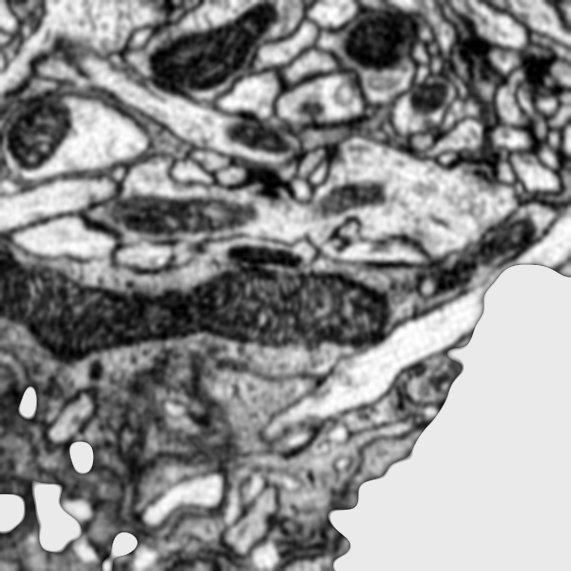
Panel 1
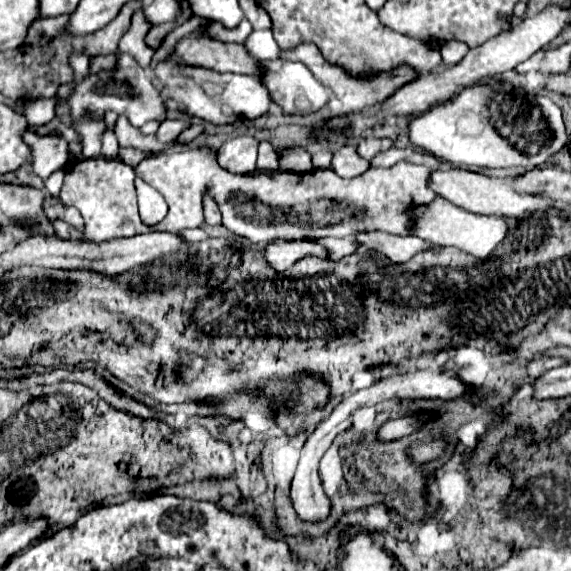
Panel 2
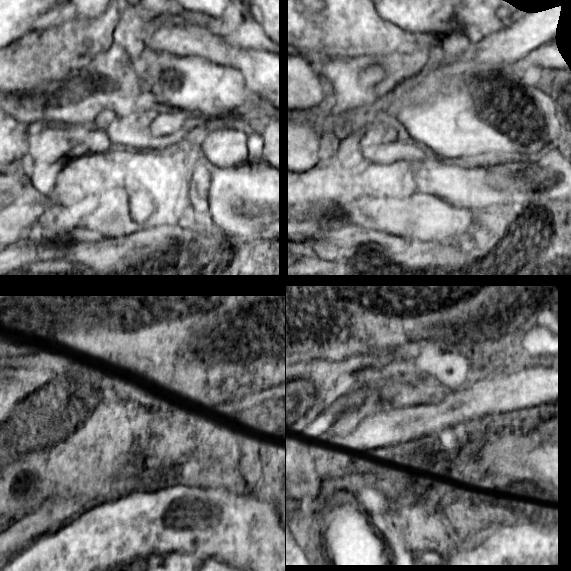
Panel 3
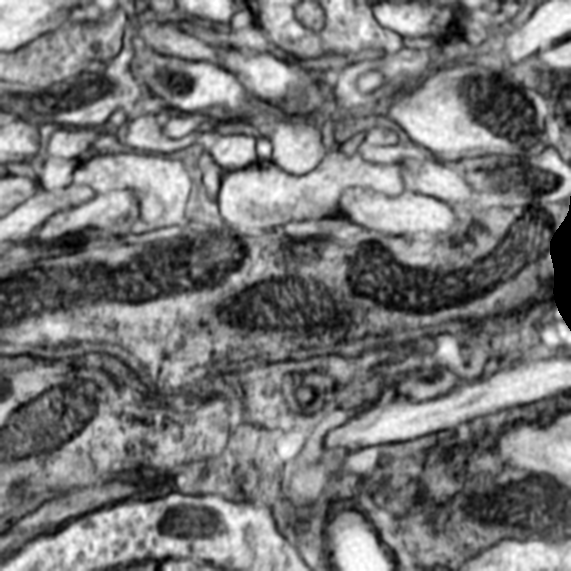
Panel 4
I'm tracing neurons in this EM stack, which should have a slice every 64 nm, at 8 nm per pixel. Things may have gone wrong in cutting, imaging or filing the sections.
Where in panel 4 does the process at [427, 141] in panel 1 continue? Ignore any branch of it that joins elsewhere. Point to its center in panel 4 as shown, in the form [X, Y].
[189, 123]

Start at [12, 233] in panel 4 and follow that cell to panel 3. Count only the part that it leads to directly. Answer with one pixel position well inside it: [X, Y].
[14, 224]

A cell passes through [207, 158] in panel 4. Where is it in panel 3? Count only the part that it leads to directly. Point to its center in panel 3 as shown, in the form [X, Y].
[199, 185]

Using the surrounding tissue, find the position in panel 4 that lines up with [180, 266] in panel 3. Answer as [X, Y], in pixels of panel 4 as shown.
[191, 265]

